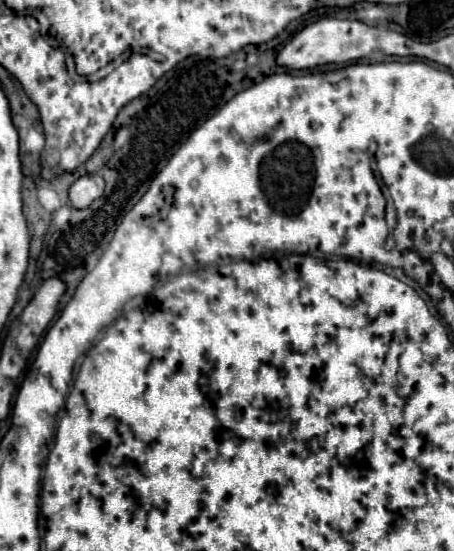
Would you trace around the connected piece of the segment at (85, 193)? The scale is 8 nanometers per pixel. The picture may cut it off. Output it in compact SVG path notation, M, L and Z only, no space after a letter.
M83 175L79 177L71 189L69 189L69 199L71 205L77 209L89 207L97 197L101 197L105 191L105 179L101 175Z

